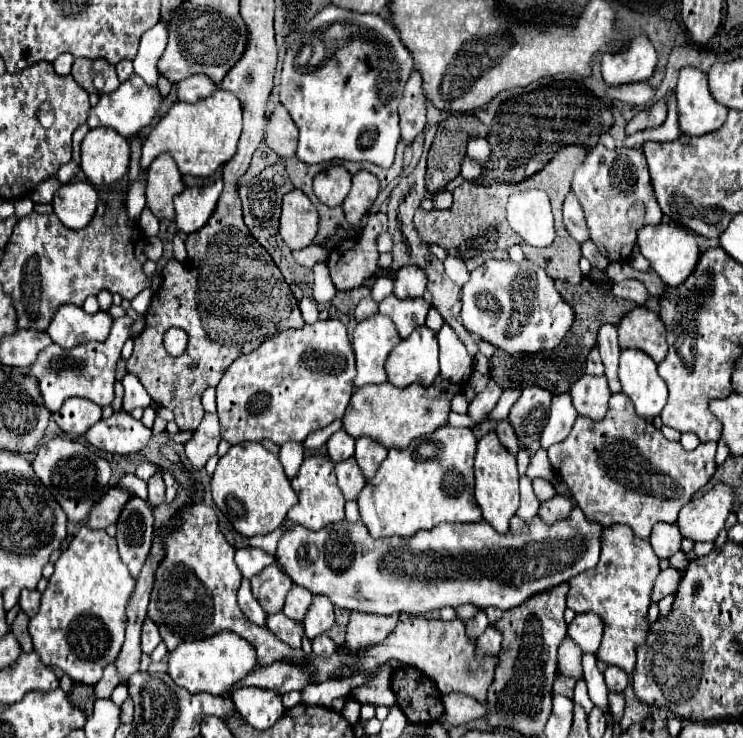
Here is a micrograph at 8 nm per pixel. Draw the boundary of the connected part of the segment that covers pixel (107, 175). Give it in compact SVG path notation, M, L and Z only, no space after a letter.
M110 128L86 134L80 148L80 168L88 182L98 188L114 186L124 178L130 162L130 144Z

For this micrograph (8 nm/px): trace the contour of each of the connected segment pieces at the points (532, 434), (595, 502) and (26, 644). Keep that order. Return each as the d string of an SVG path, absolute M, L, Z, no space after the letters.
M528 386L510 410L510 424L518 434L520 446L532 446L540 440L550 414L552 394L540 386Z
M612 394L606 418L594 422L590 418L578 418L566 440L548 448L548 458L556 476L568 484L576 504L586 512L588 520L598 520L602 524L628 524L638 538L650 538L652 526L656 522L676 522L680 508L692 500L694 492L708 484L716 470L716 444L706 442L696 450L688 452L680 442L666 440L664 434L654 428L654 424L638 418L630 398L624 394Z
M20 612L18 618L12 622L12 634L16 636L16 640L20 642L20 646L22 646L22 650L24 650L26 654L34 652L32 638L30 638L30 632L28 632L28 622L30 622L30 618L28 618L24 612Z

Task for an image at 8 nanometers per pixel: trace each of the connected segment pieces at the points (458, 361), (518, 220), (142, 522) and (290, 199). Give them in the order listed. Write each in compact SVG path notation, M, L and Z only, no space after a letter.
M444 324L440 328L438 342L440 342L442 378L450 380L450 382L456 382L456 384L468 382L468 378L472 374L472 368L474 368L474 360L470 358L470 354L466 352L464 344L460 342L454 328L450 328L450 324Z
M544 190L514 192L506 206L508 222L534 248L548 248L554 242L554 220Z
M132 496L118 518L118 550L122 562L130 568L130 574L138 578L154 540L154 516L146 500Z
M292 190L282 202L280 236L290 250L302 250L312 244L318 230L318 212L302 190Z

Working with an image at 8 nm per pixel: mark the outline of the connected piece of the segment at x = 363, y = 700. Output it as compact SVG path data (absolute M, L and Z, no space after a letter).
M384 668L372 682L354 688L352 698L356 698L360 704L374 704L374 706L394 706L396 698L392 692L392 670Z

